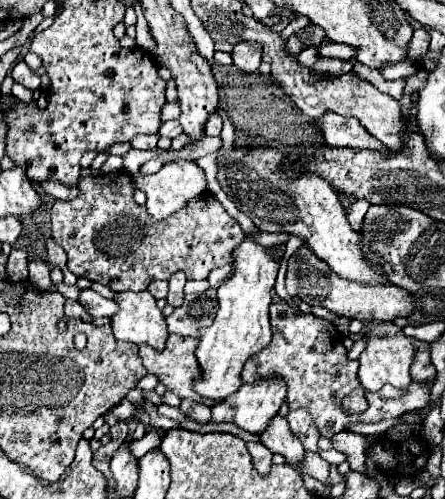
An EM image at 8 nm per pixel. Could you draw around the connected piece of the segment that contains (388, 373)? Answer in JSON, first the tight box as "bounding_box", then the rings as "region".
{"bounding_box":[358,322,416,392],"region":[[[366,322],[368,324],[368,344],[366,350],[360,354],[358,362],[360,362],[360,370],[358,370],[358,378],[362,382],[362,386],[368,386],[368,390],[378,392],[384,384],[392,384],[398,390],[406,390],[412,384],[412,374],[410,374],[410,366],[414,362],[416,356],[416,338],[406,336],[398,326],[394,326],[392,322]]]}

